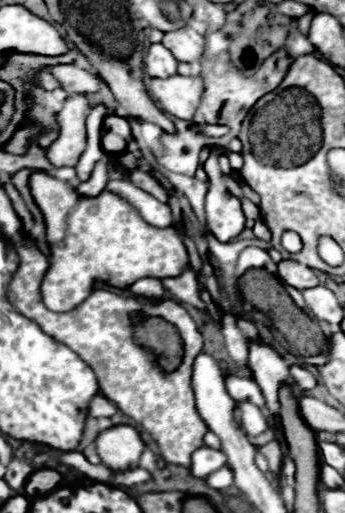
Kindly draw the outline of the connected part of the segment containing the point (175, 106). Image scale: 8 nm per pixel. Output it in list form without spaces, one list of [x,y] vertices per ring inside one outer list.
[[[173,74],[169,78],[151,78],[149,88],[161,110],[183,120],[193,118],[203,94],[203,82],[199,76]]]

